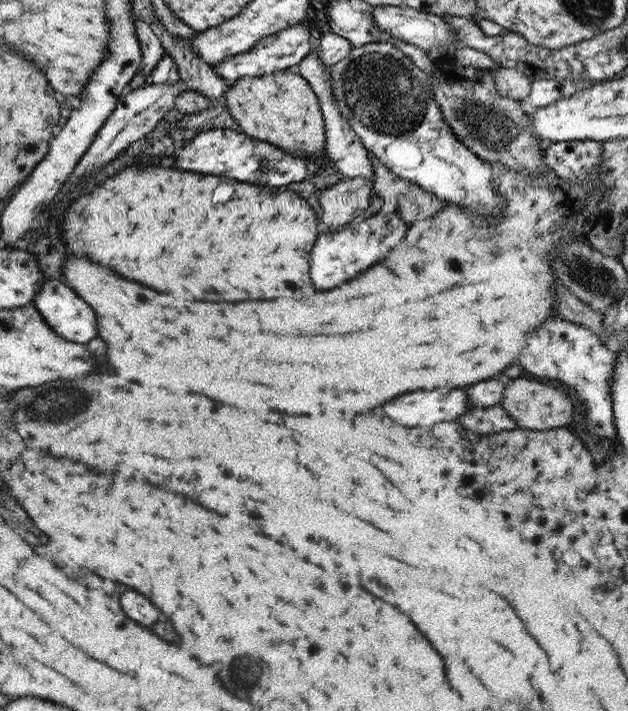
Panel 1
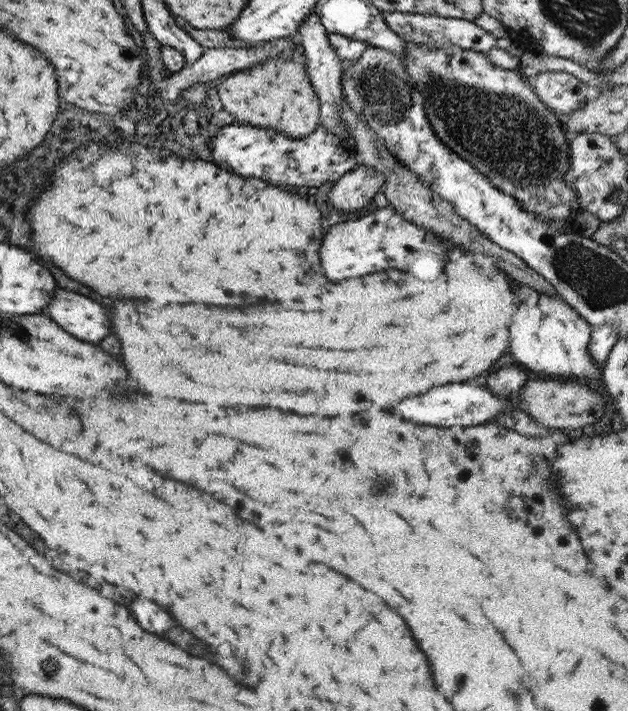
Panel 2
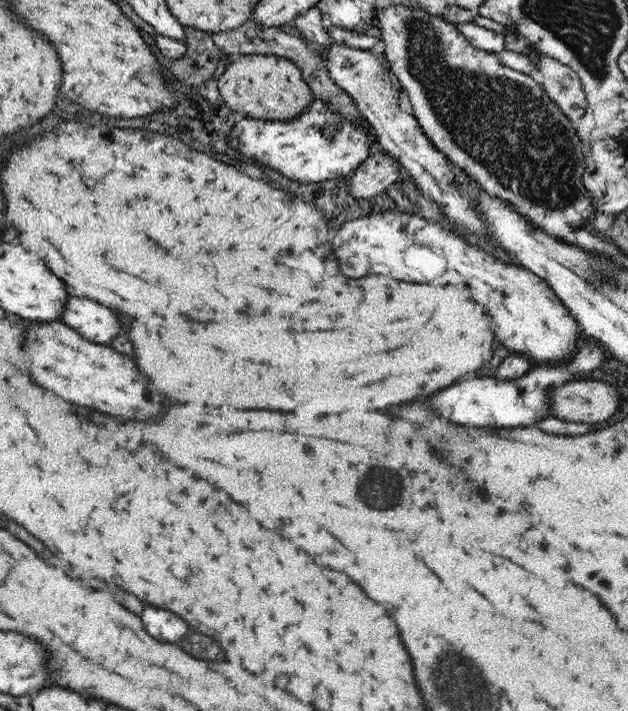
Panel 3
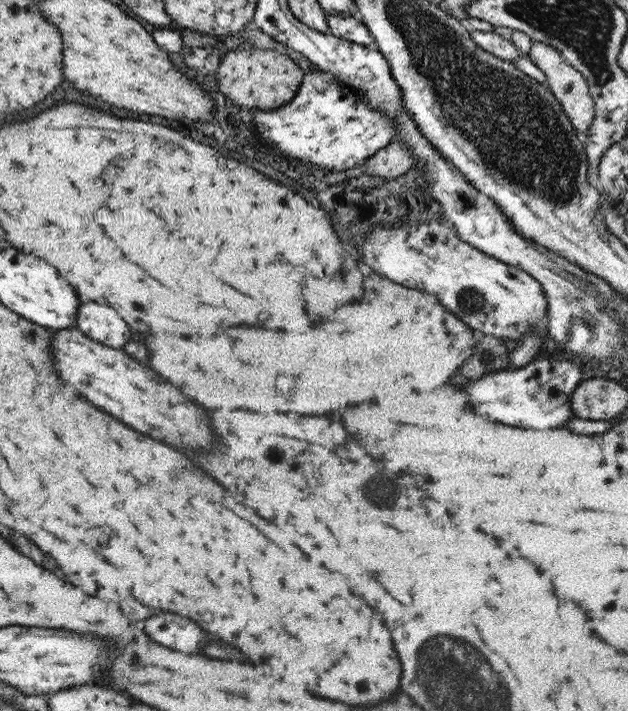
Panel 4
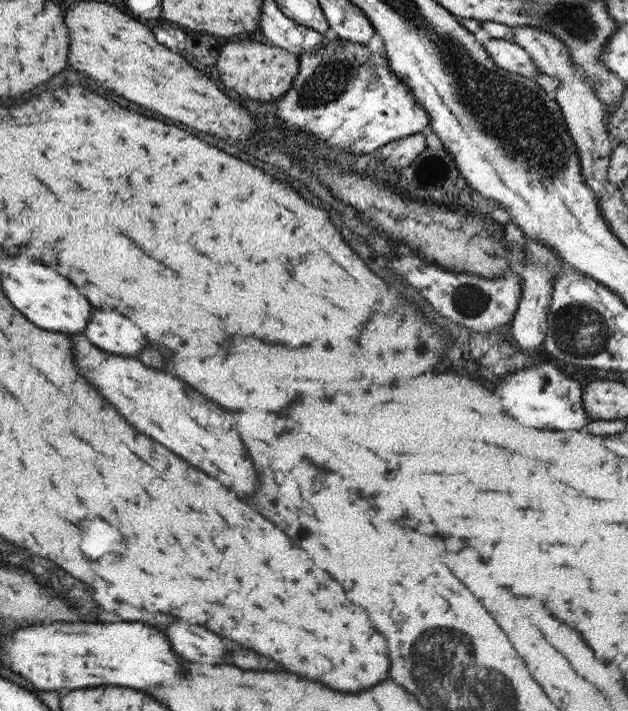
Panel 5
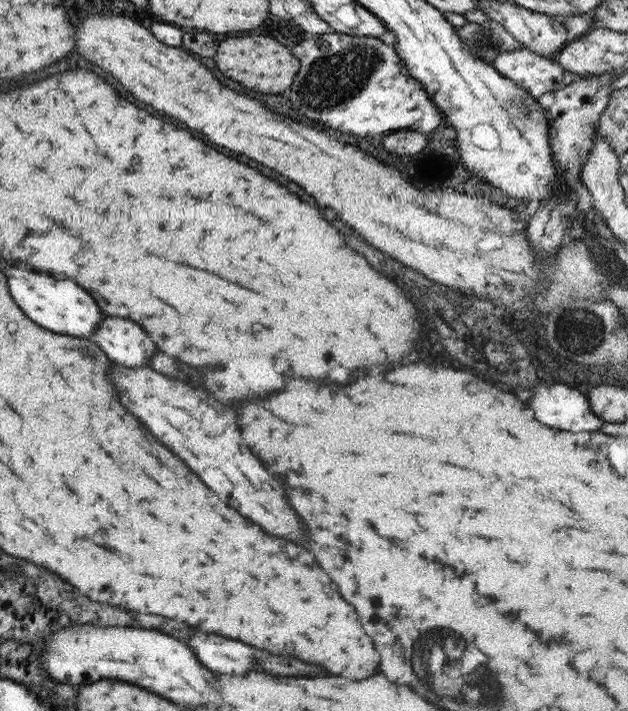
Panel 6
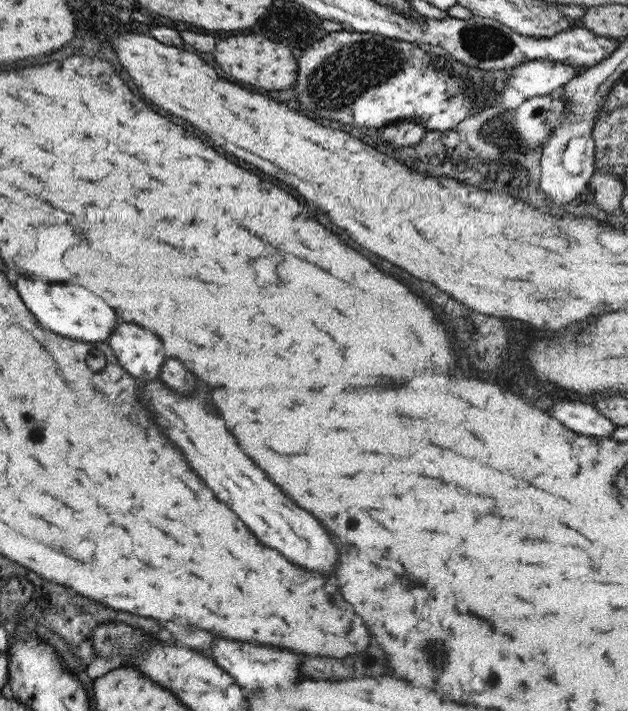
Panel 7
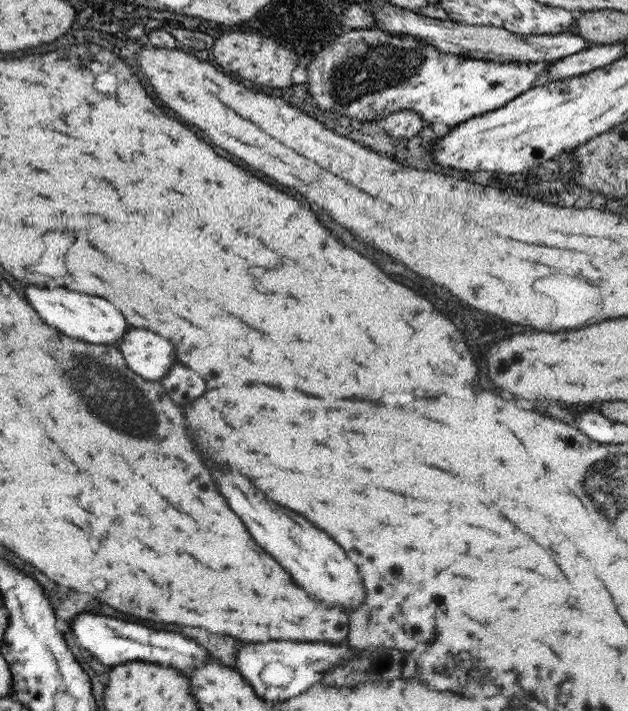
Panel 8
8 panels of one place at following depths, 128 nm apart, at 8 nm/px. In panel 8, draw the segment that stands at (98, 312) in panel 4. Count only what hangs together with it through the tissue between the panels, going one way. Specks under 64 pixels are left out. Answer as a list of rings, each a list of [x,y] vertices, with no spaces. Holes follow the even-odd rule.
[[[129,328],[115,346],[127,368],[147,381],[158,381],[175,360],[169,342],[143,328]]]

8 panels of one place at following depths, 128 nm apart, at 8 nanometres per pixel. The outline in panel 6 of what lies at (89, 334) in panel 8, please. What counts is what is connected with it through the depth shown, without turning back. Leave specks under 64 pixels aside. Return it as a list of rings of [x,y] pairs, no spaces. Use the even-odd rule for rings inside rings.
[[[5,268],[7,288],[15,304],[21,312],[35,322],[37,326],[55,332],[55,334],[69,334],[69,336],[89,336],[95,330],[95,324],[101,320],[101,312],[95,302],[71,280],[59,280],[53,276],[19,270],[19,268]]]

